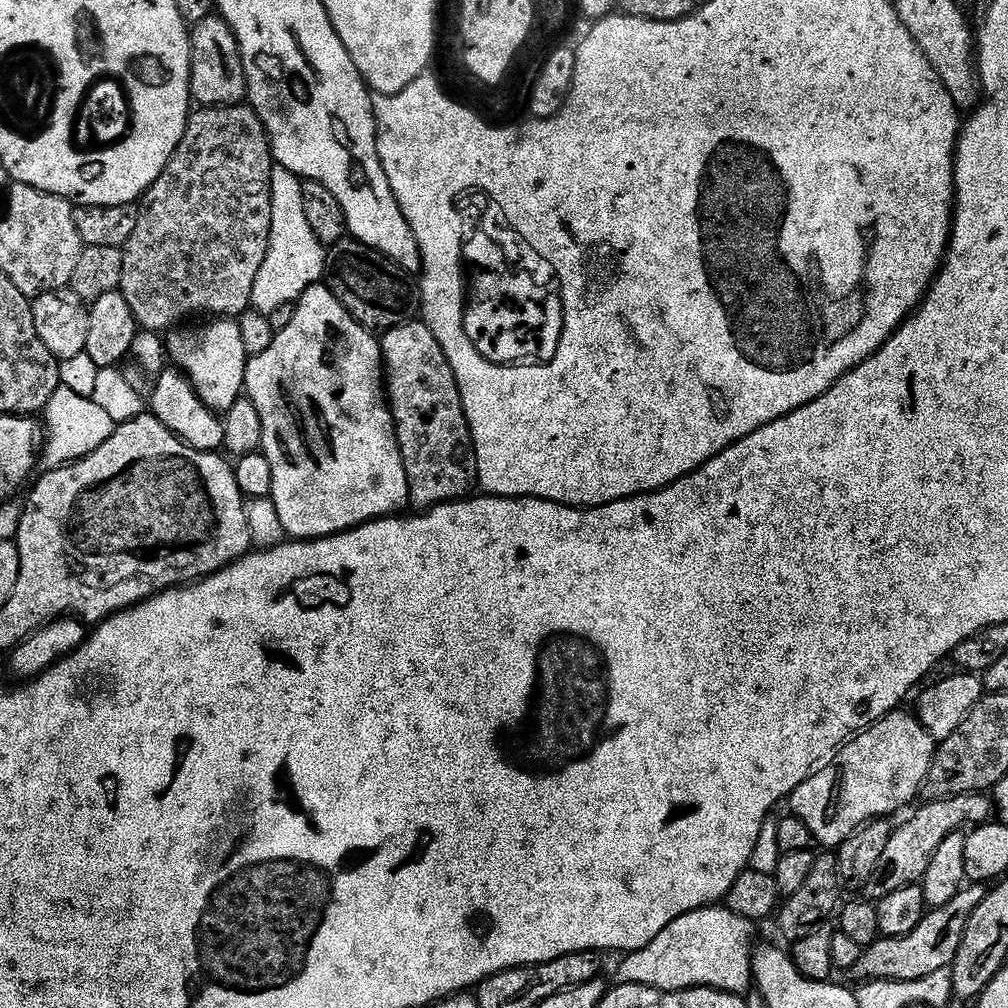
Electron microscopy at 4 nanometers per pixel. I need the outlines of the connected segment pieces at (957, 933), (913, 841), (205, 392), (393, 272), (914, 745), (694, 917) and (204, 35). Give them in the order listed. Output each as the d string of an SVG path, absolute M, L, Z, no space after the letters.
M972 882L961 887L950 902L941 908L925 911L922 922L910 930L910 934L901 936L881 936L870 947L864 949L862 958L854 962L850 976L856 982L866 980L901 980L908 982L918 978L926 978L926 974L934 974L943 968L951 968L958 954L958 946L962 942L962 934L966 930L966 922L970 922L970 914L974 914L974 906L986 898L988 888L983 883Z
M984 794L954 796L951 800L930 800L921 805L901 828L900 825L893 827L890 842L886 842L886 850L872 871L868 885L862 890L867 899L875 902L886 894L894 894L894 890L902 890L902 886L920 884L930 866L930 858L934 858L934 850L938 850L938 846L950 833L963 829L964 823L968 823L968 826L989 823L994 816L993 801Z
M216 318L201 324L204 324L201 328L184 326L167 333L166 352L171 363L188 377L204 405L223 414L245 391L244 375L250 358L246 346L242 346L242 330L235 319Z
M345 238L331 245L326 252L324 276L338 302L342 302L344 309L373 334L383 334L405 323L415 313L412 311L417 311L418 292L409 272L360 240Z
M904 711L887 712L869 728L855 733L827 763L817 767L816 771L806 778L806 782L802 782L802 786L793 790L790 797L791 815L802 818L802 822L810 826L810 834L817 845L825 844L828 847L825 849L835 850L869 820L891 817L891 812L906 807L915 796L921 795L938 741L922 726L919 715Z
M709 906L707 908L699 908L685 916L679 916L674 922L670 922L670 926L666 926L666 930L662 930L662 934L658 934L658 938L654 938L654 942L650 942L646 946L642 946L638 950L627 953L623 957L624 960L620 964L620 969L616 972L616 980L622 984L637 984L638 986L646 986L647 988L657 988L663 992L681 992L687 988L717 988L723 992L735 992L737 994L747 993L747 988L751 989L754 984L752 975L752 953L754 951L754 943L752 944L752 928L753 921L742 918L738 914L734 914L726 906Z
M213 14L202 18L202 22L191 25L190 35L190 86L192 99L205 108L222 108L226 104L245 103L248 83L244 73L244 63L240 57L240 47L232 28L224 17Z

